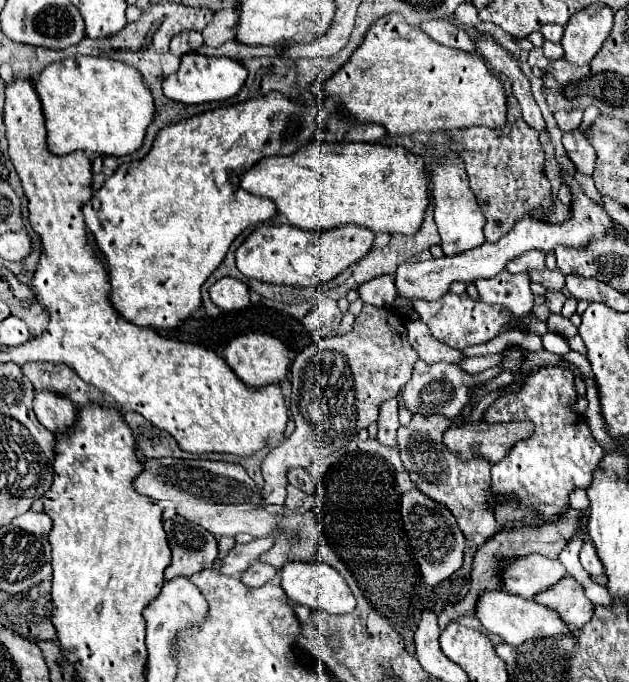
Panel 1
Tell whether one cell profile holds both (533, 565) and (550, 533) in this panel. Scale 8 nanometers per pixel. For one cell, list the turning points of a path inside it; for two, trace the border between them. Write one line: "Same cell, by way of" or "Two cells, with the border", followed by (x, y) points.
Two cells, with the border (503, 589), (502, 582), (500, 581), (500, 571), (504, 561), (532, 555), (532, 553), (558, 559)

